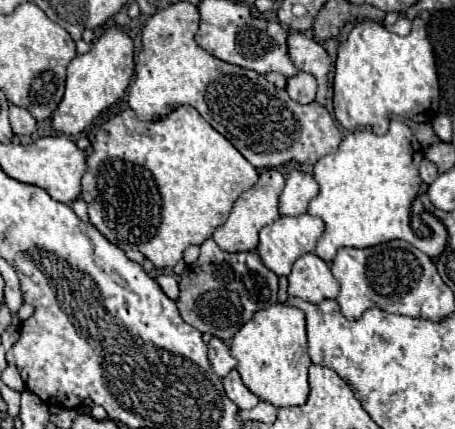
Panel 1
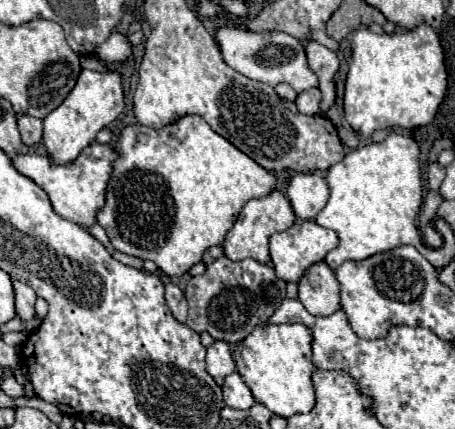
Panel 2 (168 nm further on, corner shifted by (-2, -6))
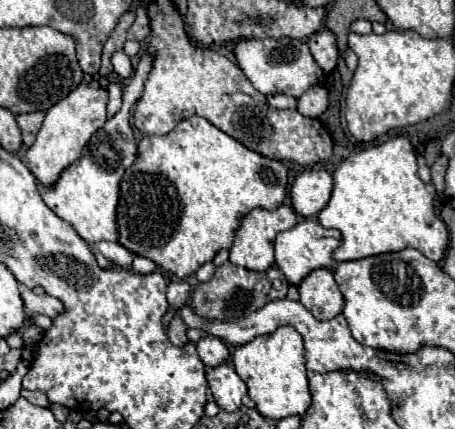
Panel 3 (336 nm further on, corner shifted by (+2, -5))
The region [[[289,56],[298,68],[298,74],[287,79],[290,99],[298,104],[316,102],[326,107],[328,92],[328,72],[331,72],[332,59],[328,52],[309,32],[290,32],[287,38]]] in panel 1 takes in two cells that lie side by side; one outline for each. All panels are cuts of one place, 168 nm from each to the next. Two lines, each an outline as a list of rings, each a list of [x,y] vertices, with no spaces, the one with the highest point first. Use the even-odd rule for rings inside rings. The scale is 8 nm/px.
[[[290,32],[287,38],[289,56],[299,71],[309,72],[317,80],[317,94],[314,102],[326,107],[328,92],[328,72],[331,72],[332,59],[328,52],[309,32]]]
[[[301,72],[291,76],[287,79],[287,85],[285,90],[287,90],[290,95],[290,99],[298,104],[311,104],[317,94],[317,80],[309,72]]]

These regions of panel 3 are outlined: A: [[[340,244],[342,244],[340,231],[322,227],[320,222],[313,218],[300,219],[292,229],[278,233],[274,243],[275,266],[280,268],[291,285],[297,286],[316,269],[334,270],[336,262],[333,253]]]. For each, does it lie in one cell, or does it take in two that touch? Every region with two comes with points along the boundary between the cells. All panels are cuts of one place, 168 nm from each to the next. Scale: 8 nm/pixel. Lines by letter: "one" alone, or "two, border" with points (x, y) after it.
A: one

